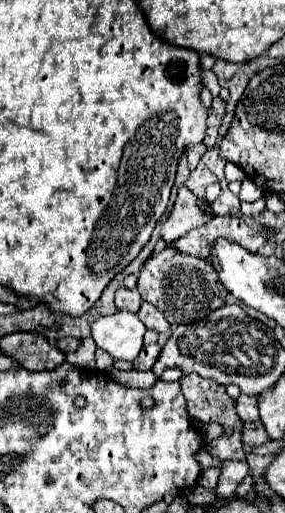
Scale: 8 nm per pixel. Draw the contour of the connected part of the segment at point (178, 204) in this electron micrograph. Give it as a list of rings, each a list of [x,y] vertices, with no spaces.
[[[179,187],[179,195],[173,205],[173,211],[161,227],[161,239],[167,245],[171,245],[175,239],[183,237],[183,233],[203,227],[211,217],[213,213],[209,203],[197,199],[187,187]]]

